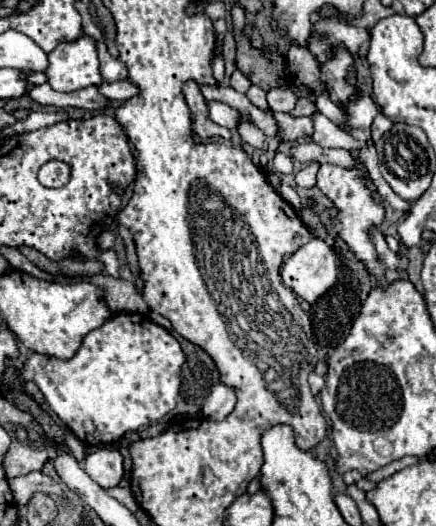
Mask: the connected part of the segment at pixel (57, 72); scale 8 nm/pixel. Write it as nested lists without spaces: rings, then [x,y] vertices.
[[[82,36],[76,42],[58,44],[56,50],[48,54],[48,60],[48,84],[58,92],[74,92],[102,84],[96,44],[88,36]]]

